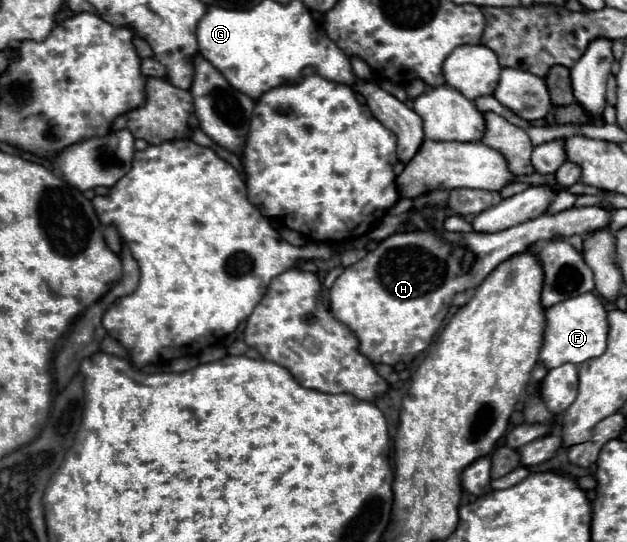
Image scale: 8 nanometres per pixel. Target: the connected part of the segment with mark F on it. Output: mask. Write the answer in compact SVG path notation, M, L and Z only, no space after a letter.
M584 293L578 297L564 299L550 309L546 309L546 329L540 349L540 363L548 369L560 367L564 363L584 363L588 359L600 357L606 351L608 339L608 319L602 301L594 293Z

